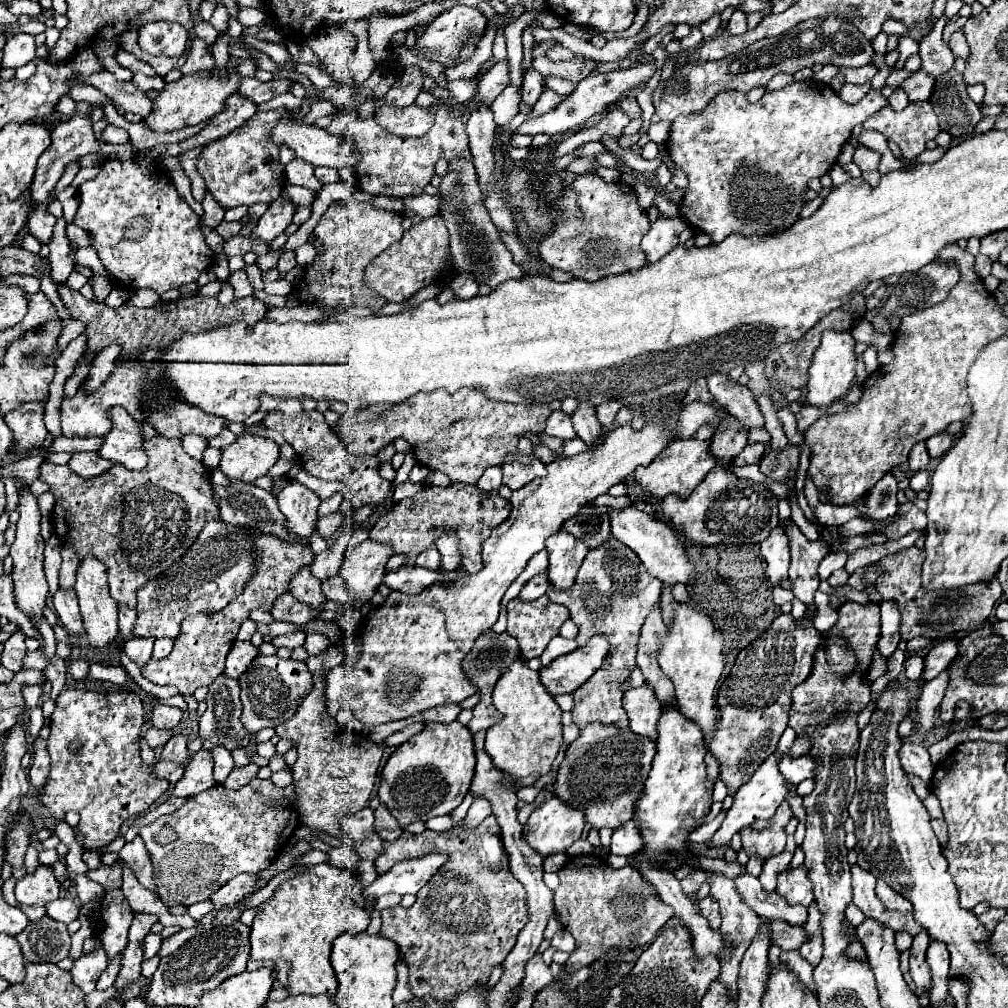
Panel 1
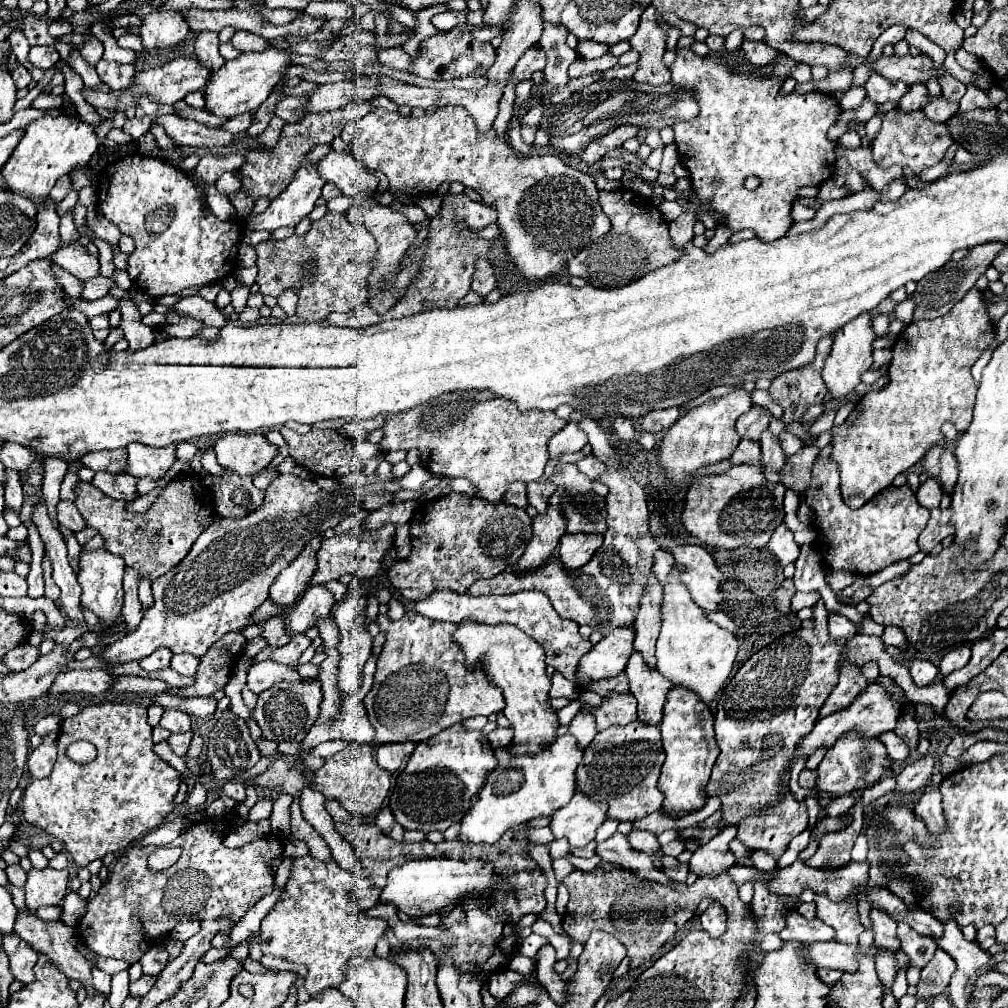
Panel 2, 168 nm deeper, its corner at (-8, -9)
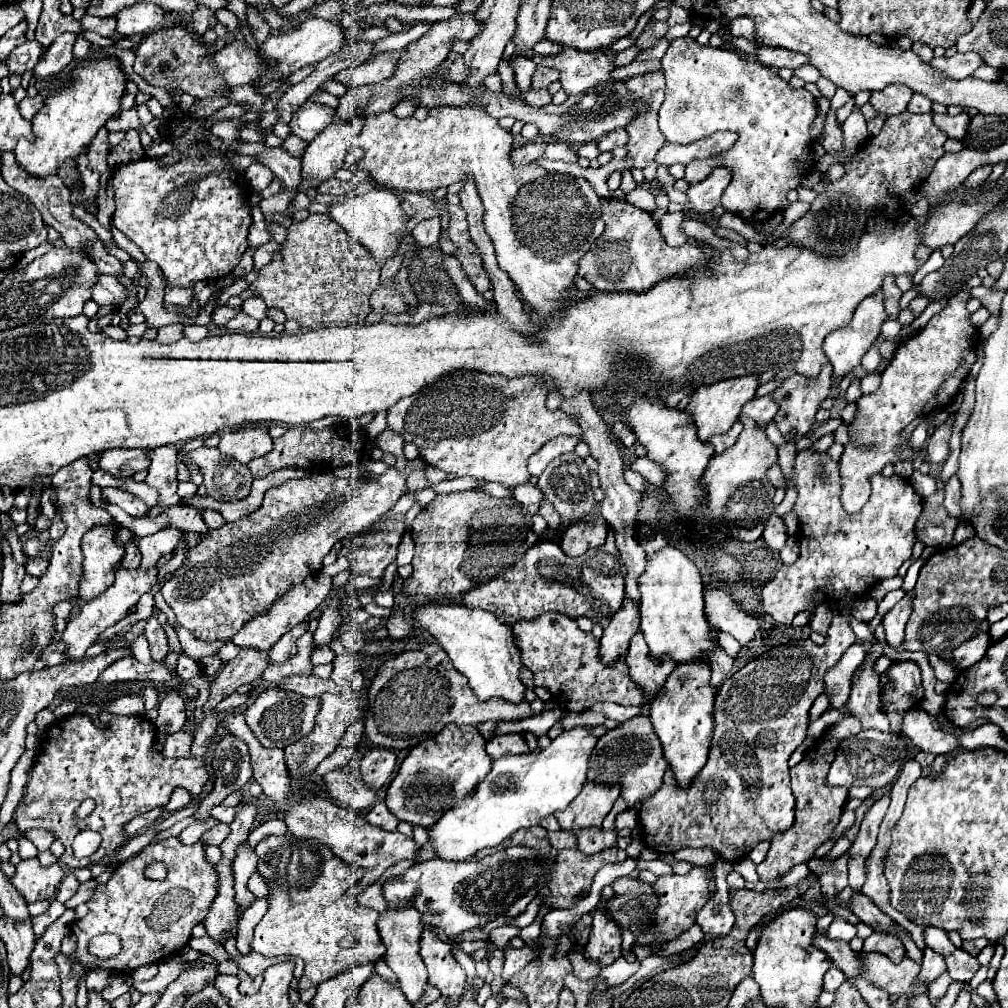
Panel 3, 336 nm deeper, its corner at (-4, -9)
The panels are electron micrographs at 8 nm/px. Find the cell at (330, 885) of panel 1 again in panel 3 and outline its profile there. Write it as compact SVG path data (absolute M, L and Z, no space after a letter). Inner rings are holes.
M291 834L265 836L255 846L255 854L259 858L257 870L269 888L269 910L255 926L251 950L267 958L299 956L305 962L299 990L317 986L355 964L375 962L385 954L375 926L379 914L347 894L361 878L361 872L347 866L341 858L335 858L329 846Z

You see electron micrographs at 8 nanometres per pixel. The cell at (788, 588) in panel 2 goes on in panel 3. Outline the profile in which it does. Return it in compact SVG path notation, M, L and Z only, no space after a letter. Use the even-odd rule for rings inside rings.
M797 450L793 470L791 470L791 482L797 488L797 502L793 506L799 524L801 524L801 534L799 534L799 544L801 552L795 564L791 566L781 566L781 570L771 578L765 588L763 588L763 608L767 614L773 616L775 622L779 624L791 624L793 618L799 612L809 612L809 620L815 614L817 602L811 598L813 594L825 596L827 602L841 600L845 594L855 594L861 598L867 594L877 582L885 578L897 576L897 570L901 564L911 558L913 544L917 540L915 534L916 522L921 516L921 496L913 490L913 486L905 480L899 478L897 474L891 478L885 478L883 474L873 474L871 476L871 496L869 502L855 514L847 514L841 506L841 474L839 474L839 464L825 452L815 452L815 450ZM817 470L823 470L825 476L817 476Z

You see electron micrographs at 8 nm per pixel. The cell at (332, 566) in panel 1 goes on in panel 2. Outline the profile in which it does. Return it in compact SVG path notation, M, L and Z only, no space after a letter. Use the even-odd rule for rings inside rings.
M325 584L311 586L303 594L303 600L299 602L299 606L291 614L287 614L289 632L295 634L295 632L305 632L307 628L311 628L317 618L323 618L331 612L333 602L335 602L333 592L329 592Z

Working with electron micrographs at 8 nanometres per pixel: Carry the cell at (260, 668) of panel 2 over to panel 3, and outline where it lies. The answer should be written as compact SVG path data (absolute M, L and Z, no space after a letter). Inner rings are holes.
M291 676L287 682L283 682L279 686L285 688L285 690L293 690L293 692L307 696L307 698L321 696L325 692L341 694L341 688L333 680L323 680L323 678L317 678L317 676Z

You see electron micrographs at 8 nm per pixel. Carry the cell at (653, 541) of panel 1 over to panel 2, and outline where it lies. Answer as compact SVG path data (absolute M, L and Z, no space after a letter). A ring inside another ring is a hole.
M693 544L685 546L673 546L663 548L669 552L677 566L681 568L681 582L687 586L691 598L703 608L703 610L721 610L721 594L719 594L719 582L721 574L711 558L711 554Z

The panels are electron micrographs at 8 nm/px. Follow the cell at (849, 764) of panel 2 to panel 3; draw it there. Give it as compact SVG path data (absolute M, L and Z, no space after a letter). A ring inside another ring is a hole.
M863 730L857 736L851 736L841 742L837 750L837 758L831 764L831 770L827 774L829 786L871 786L871 788L885 788L895 782L899 774L899 766L907 762L909 750L907 742L901 734L889 734L879 730Z

